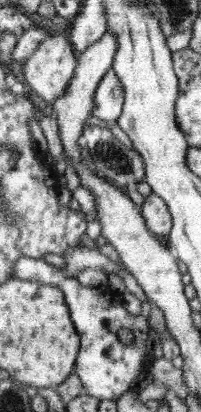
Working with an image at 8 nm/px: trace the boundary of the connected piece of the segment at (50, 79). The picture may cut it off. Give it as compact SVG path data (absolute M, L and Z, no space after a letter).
M48 35L22 65L27 90L53 104L66 92L78 66L78 54L67 38Z

